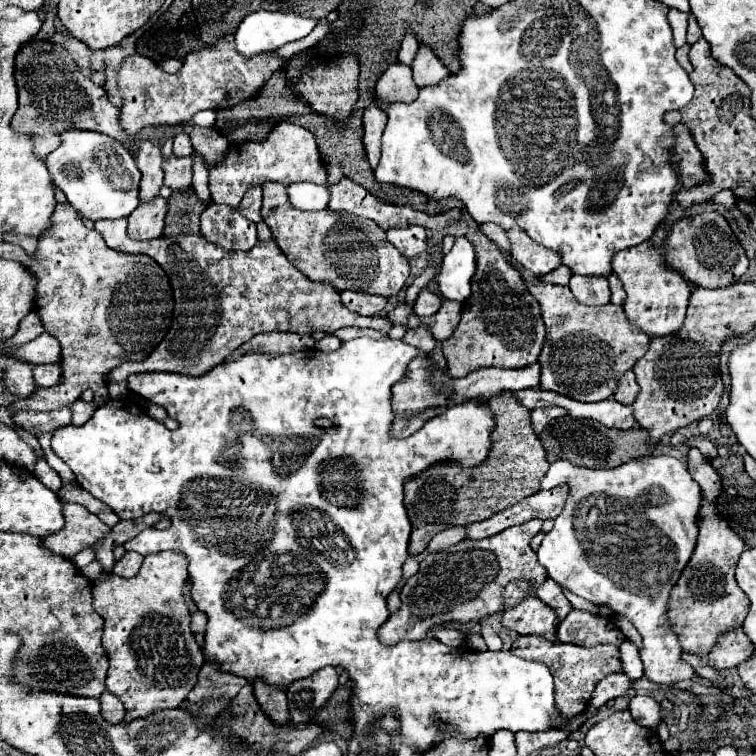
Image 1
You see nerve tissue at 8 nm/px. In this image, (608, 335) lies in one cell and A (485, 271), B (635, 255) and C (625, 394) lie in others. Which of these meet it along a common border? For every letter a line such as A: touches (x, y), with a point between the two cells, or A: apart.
A: touches (541, 317)
B: touches (634, 325)
C: touches (618, 382)

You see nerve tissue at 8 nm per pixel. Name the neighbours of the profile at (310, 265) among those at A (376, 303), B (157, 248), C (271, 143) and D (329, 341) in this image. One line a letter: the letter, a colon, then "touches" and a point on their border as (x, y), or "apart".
A: touches (363, 292)
B: touches (300, 270)
C: touches (274, 180)
D: apart

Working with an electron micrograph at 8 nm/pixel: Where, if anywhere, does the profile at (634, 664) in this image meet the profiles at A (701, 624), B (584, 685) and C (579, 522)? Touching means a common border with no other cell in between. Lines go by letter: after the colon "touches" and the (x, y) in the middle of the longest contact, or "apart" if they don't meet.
A: apart
B: touches (618, 658)
C: touches (641, 662)

